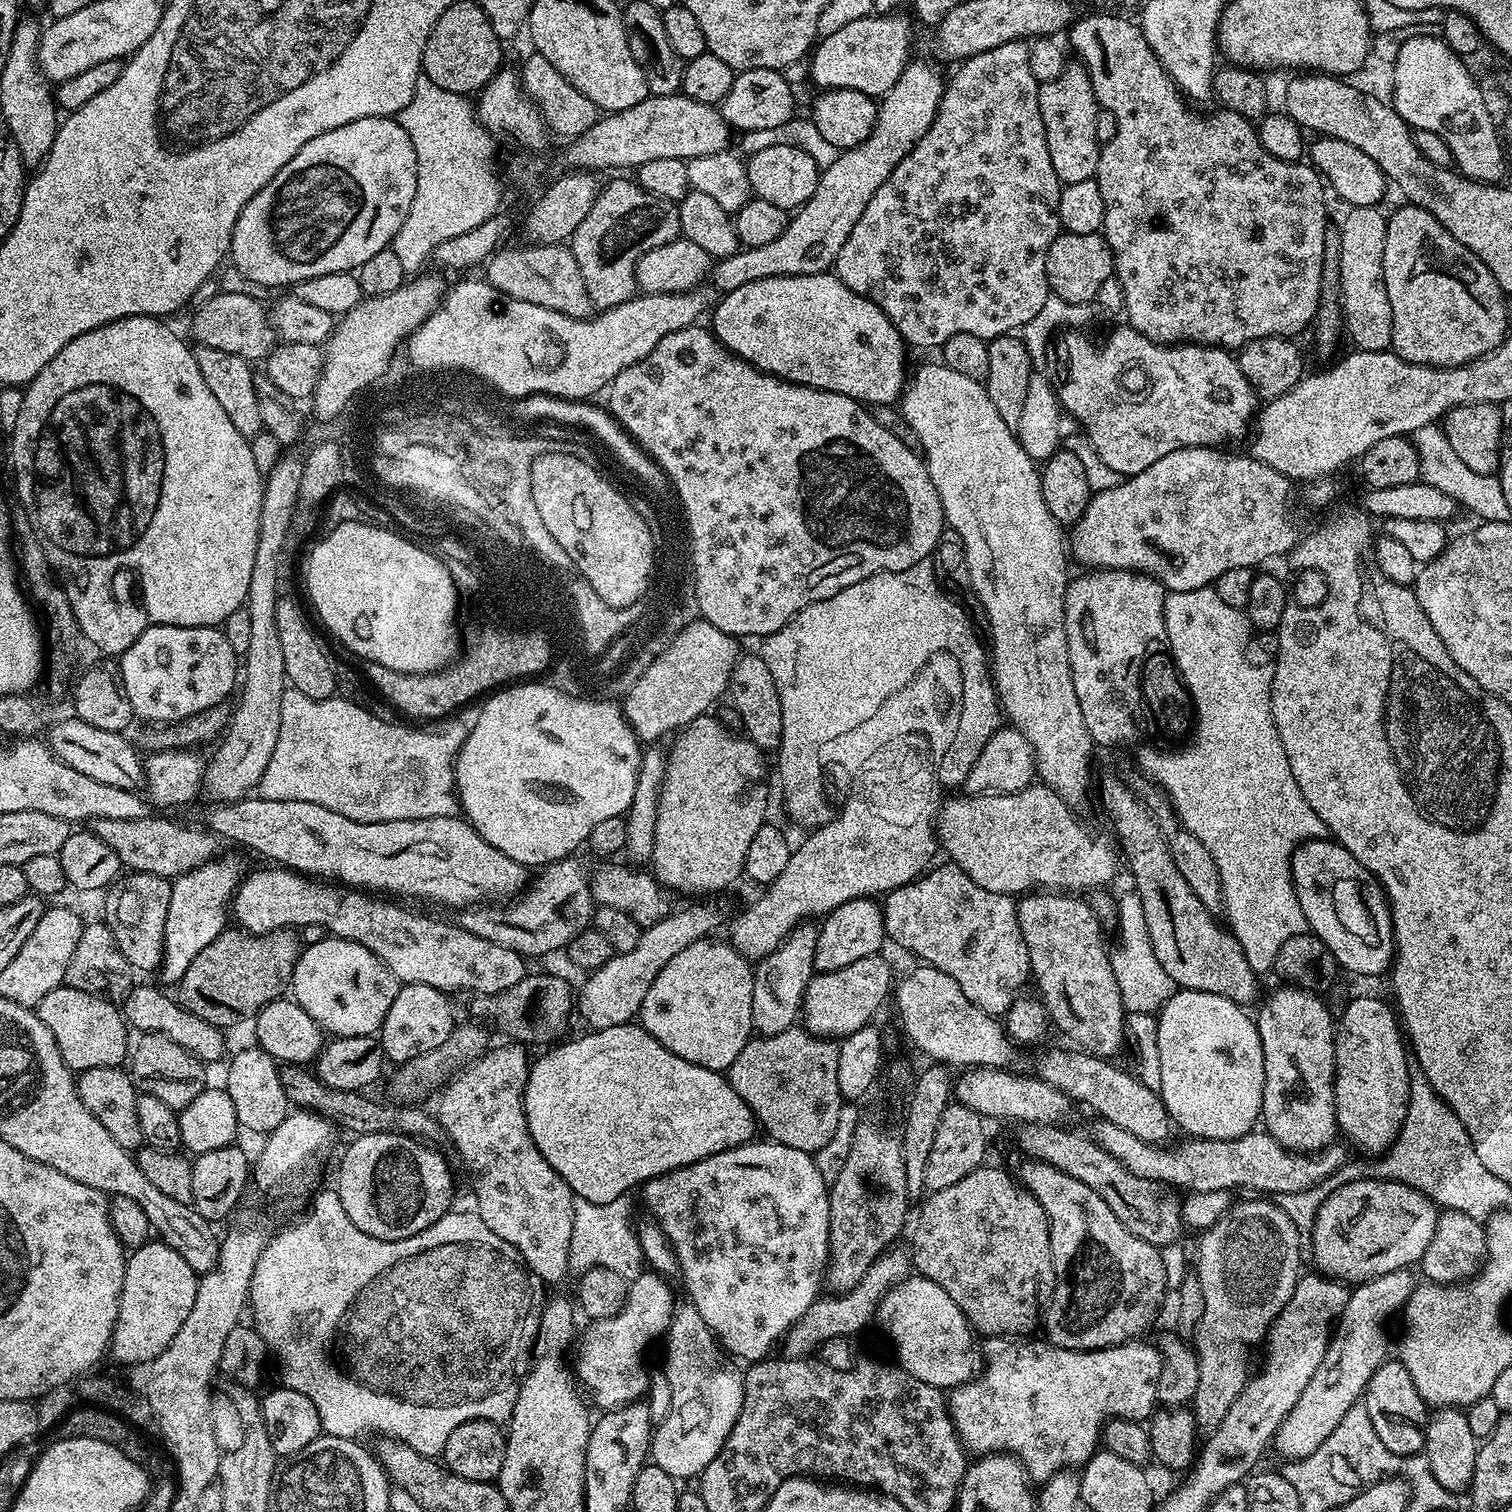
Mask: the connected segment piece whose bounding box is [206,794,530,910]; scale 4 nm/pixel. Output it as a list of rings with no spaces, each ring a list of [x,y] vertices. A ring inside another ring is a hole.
[[[252,794],[242,800],[220,802],[212,806],[208,812],[206,828],[217,837],[225,836],[226,839],[265,856],[268,859],[265,861],[273,865],[290,868],[309,878],[327,878],[344,886],[371,890],[392,898],[405,896],[408,900],[429,900],[432,904],[445,904],[448,908],[456,908],[455,910],[515,898],[524,891],[530,880],[530,872],[525,865],[514,862],[514,858],[506,858],[502,850],[490,846],[490,842],[486,842],[486,838],[482,838],[482,834],[478,834],[478,830],[474,830],[467,819],[459,815],[363,824],[314,802],[263,800],[259,794]]]

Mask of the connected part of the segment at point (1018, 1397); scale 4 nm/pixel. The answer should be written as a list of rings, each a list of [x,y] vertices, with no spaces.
[[[993,1336],[985,1339],[982,1344],[982,1367],[978,1375],[951,1389],[947,1393],[946,1403],[948,1413],[952,1419],[952,1425],[956,1427],[956,1435],[960,1437],[960,1443],[972,1454],[1011,1454],[1016,1457],[1028,1473],[1029,1481],[1043,1482],[1049,1480],[1055,1472],[1063,1472],[1071,1469],[1072,1464],[1083,1466],[1089,1458],[1095,1454],[1102,1444],[1102,1429],[1109,1418],[1117,1420],[1134,1420],[1144,1422],[1151,1417],[1156,1403],[1156,1387],[1158,1386],[1158,1374],[1162,1370],[1164,1361],[1160,1359],[1160,1349],[1155,1343],[1147,1344],[1147,1339],[1137,1338],[1127,1340],[1124,1344],[1115,1344],[1109,1348],[1059,1348],[1057,1344],[1043,1342],[1044,1344],[1024,1344],[1020,1338],[1005,1338]]]

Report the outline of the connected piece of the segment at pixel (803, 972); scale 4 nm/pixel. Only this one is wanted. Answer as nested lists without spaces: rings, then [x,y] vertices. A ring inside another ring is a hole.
[[[815,923],[800,924],[771,954],[763,956],[755,965],[752,973],[754,978],[752,1027],[761,1037],[776,1035],[797,1023],[804,1005],[804,994],[808,989],[808,983],[812,981],[816,972],[814,950],[817,931]]]

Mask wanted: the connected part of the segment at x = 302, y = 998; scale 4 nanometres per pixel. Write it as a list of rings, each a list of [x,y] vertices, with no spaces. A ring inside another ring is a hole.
[[[329,935],[328,939],[309,944],[301,951],[294,966],[290,992],[296,1003],[315,1016],[316,1023],[321,1028],[333,1028],[336,1036],[371,1036],[379,1033],[386,1018],[386,1010],[390,1010],[390,1002],[394,1002],[400,987],[396,975],[373,952],[357,948],[356,944],[349,940],[339,940],[336,936]]]

